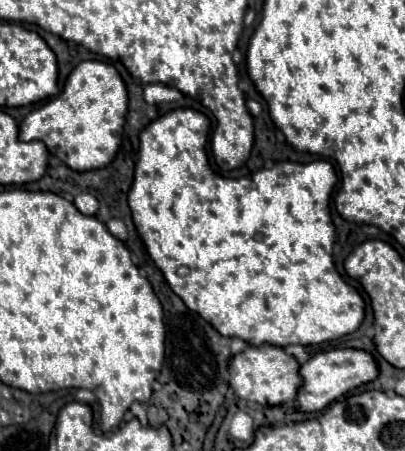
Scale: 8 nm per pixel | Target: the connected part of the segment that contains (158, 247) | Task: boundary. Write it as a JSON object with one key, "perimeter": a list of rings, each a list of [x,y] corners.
{"perimeter":[[[175,109],[175,111],[155,119],[139,135],[141,147],[139,147],[139,159],[135,163],[135,179],[133,179],[133,185],[131,185],[131,191],[129,191],[129,207],[131,207],[131,213],[133,213],[135,227],[141,235],[141,239],[143,239],[151,259],[163,271],[163,275],[165,275],[167,283],[171,285],[171,289],[185,301],[185,305],[191,311],[199,313],[221,335],[241,337],[243,341],[247,341],[251,345],[263,345],[263,343],[271,343],[271,345],[279,345],[279,347],[285,347],[285,345],[291,345],[291,343],[317,345],[317,343],[323,343],[323,341],[339,339],[339,337],[359,329],[361,321],[365,319],[365,301],[353,285],[343,281],[343,277],[339,275],[339,271],[333,263],[335,225],[331,221],[329,199],[331,199],[331,191],[337,183],[335,167],[325,159],[315,159],[311,163],[283,161],[283,163],[273,165],[271,169],[259,169],[259,171],[253,171],[251,175],[245,175],[245,177],[239,177],[239,179],[227,179],[227,177],[221,177],[219,173],[215,173],[209,165],[207,144],[210,133],[211,121],[207,119],[207,115],[203,115],[199,111],[193,111],[193,109]]]}

